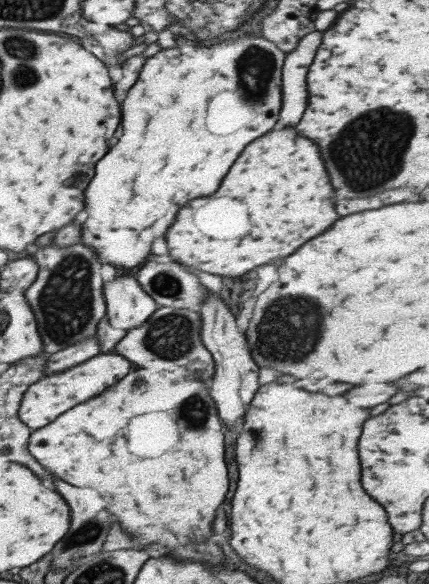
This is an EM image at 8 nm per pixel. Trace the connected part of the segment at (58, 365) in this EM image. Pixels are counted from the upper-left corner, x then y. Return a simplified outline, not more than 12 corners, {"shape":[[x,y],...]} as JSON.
{"shape":[[97,335],[48,354],[45,375],[89,361],[100,354]]}

